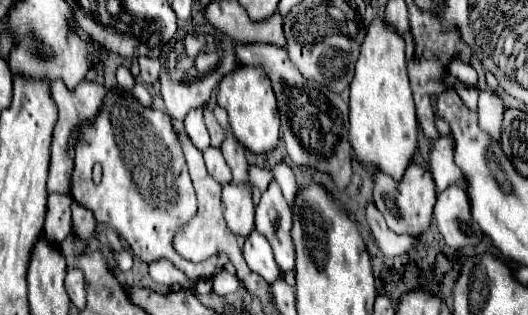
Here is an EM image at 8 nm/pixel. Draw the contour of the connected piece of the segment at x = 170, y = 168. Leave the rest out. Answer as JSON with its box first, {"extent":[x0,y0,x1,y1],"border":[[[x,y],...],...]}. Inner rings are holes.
{"extent":[72,89,226,281],"border":[[[112,89],[100,115],[80,131],[74,163],[72,197],[84,209],[92,211],[102,225],[114,229],[130,245],[136,257],[146,263],[166,257],[194,281],[216,277],[226,267],[226,257],[190,263],[174,249],[174,235],[196,215],[198,201],[180,143],[166,113],[140,105],[132,93]],[[94,163],[106,167],[100,185],[92,181]]]}

